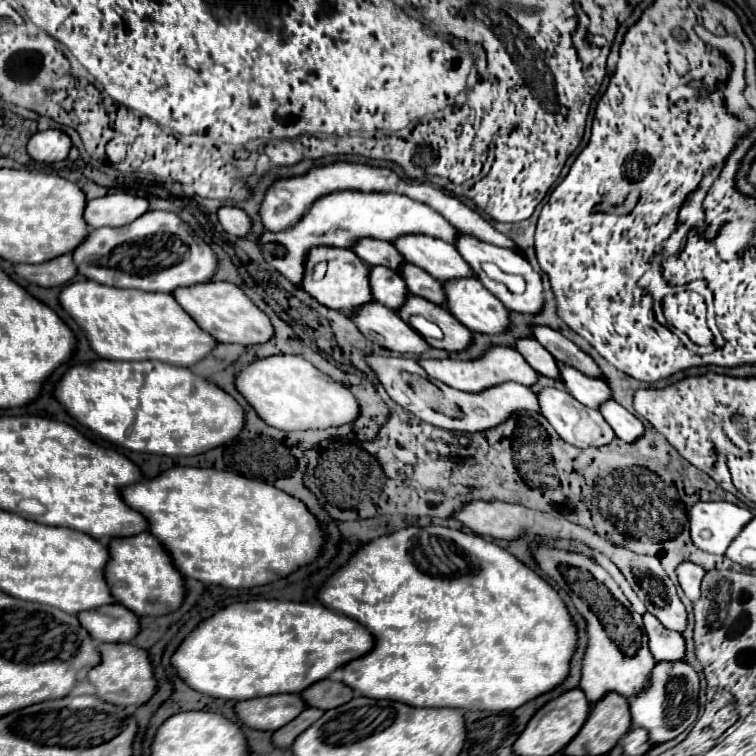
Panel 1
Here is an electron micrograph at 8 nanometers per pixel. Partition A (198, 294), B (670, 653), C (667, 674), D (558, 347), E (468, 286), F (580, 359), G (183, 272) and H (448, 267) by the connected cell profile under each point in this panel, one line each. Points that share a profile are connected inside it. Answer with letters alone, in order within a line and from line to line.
A
B
C
D F
E
G
H

